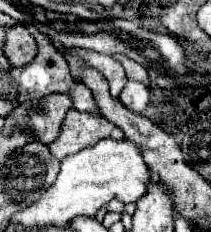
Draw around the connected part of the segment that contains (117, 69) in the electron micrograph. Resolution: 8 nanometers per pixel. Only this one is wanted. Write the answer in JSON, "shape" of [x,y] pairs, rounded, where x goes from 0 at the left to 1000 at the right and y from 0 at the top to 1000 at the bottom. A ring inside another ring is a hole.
{"shape":[[[313,211],[303,220],[313,237],[360,237],[379,246],[417,289],[436,297],[464,297],[483,306],[483,323],[512,341],[521,358],[521,409],[540,427],[559,427],[578,375],[597,366],[597,315],[588,315],[588,289],[559,254],[521,246],[521,237],[474,237],[474,228],[445,228],[445,220],[408,220],[408,211]]]}

